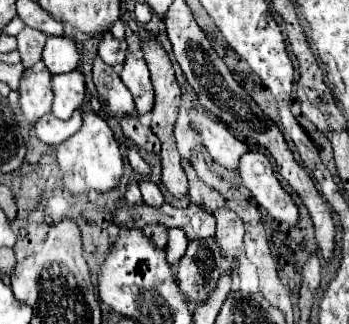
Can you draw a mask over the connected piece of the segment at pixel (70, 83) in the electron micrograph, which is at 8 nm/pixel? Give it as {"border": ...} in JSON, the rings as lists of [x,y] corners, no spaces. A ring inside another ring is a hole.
{"border":[[[75,69],[71,73],[53,75],[53,113],[59,119],[69,119],[85,99],[85,75]]]}

